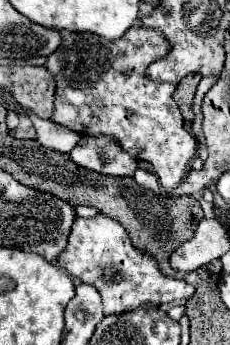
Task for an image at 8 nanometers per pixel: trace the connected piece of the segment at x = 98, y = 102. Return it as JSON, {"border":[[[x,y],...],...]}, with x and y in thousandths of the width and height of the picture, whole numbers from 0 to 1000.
{"border":[[[578,78],[570,101],[535,101],[509,119],[457,119],[396,96],[283,96],[265,136],[204,165],[204,200],[248,229],[248,270],[239,270],[239,328],[230,351],[335,380],[352,391],[491,391],[517,420],[596,467],[639,467],[665,478],[700,536],[717,554],[743,554],[787,530],[813,501],[813,484],[848,449],[857,409],[839,391],[796,368],[796,333],[752,293],[761,246],[717,241],[657,241],[630,229],[630,200],[657,177],[700,171],[735,148],[717,107],[691,90]]]}

